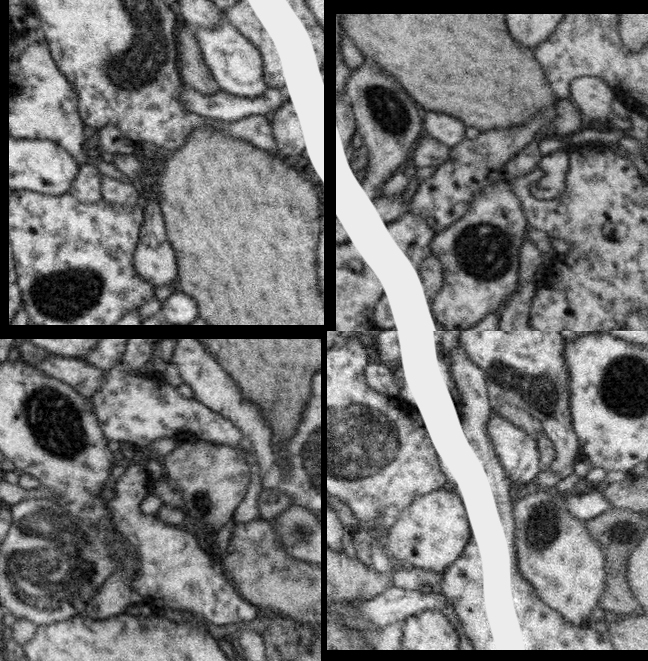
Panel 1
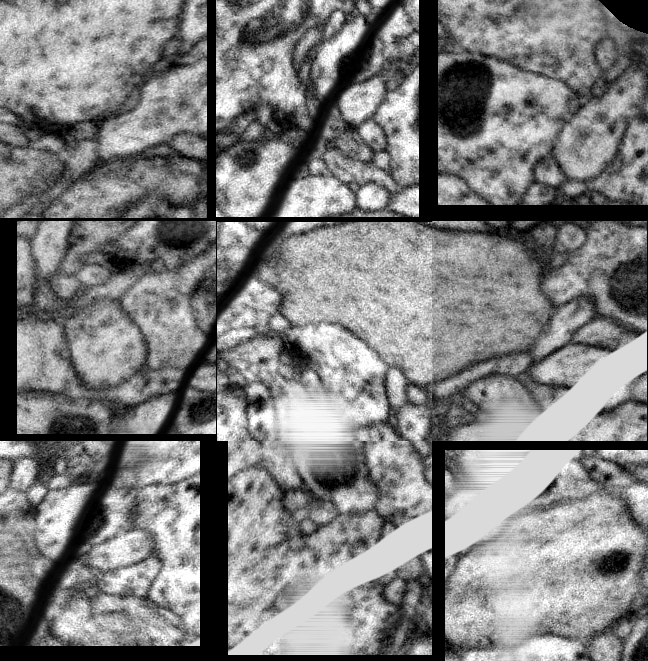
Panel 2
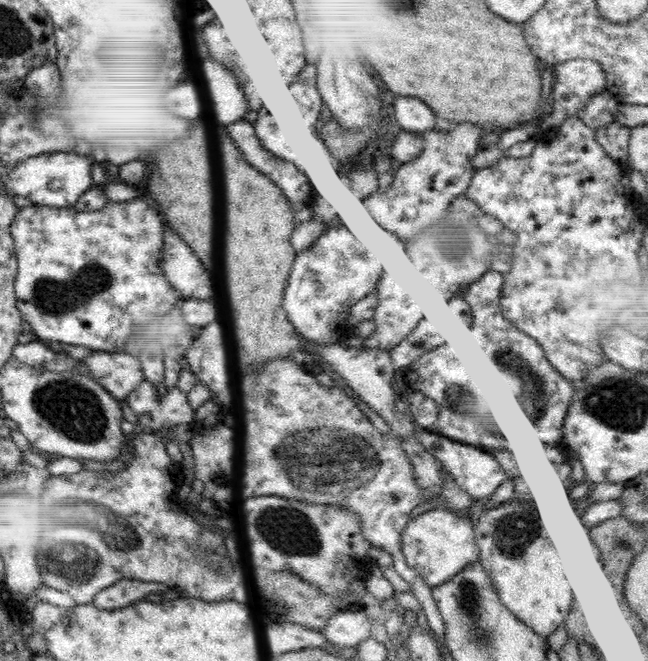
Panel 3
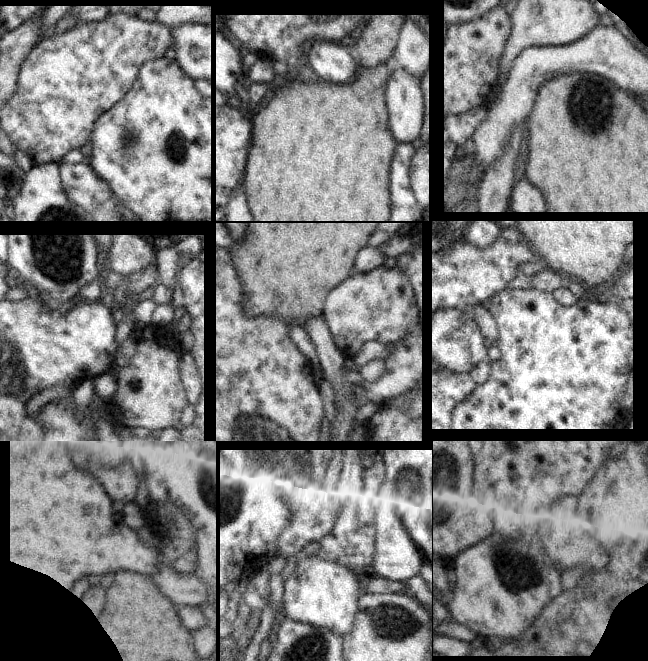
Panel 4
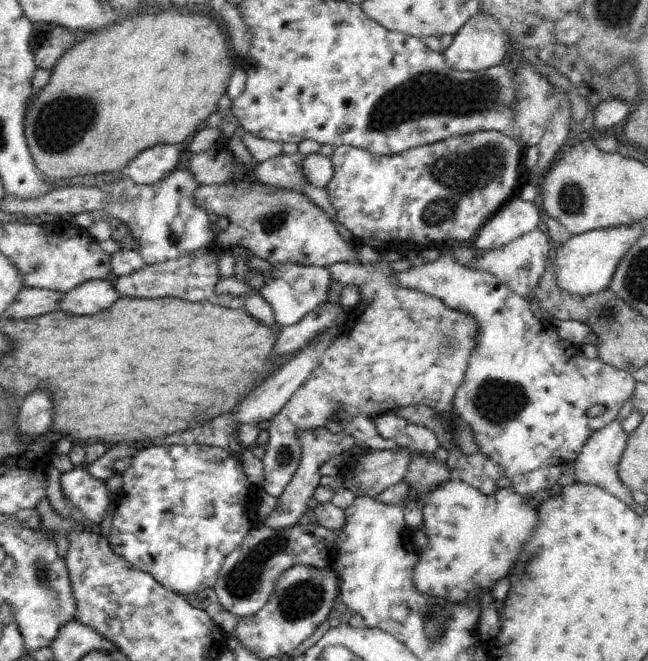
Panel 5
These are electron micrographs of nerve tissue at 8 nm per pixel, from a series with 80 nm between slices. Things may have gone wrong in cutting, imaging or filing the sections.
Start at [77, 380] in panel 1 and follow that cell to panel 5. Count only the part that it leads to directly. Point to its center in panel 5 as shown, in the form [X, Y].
[319, 446]

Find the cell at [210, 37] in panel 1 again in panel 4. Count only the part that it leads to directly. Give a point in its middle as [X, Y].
[405, 108]

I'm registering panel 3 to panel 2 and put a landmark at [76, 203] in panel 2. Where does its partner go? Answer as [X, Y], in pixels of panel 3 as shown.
[296, 601]

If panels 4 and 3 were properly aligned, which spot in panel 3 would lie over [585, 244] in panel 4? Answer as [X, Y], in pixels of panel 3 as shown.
[507, 94]

